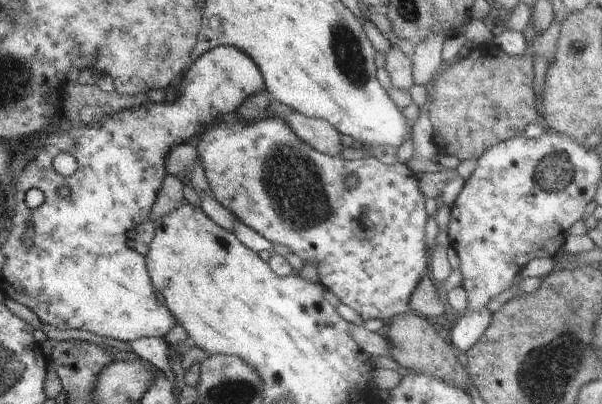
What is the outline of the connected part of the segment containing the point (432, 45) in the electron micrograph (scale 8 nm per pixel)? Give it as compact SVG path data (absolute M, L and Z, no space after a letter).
M443 34L432 36L424 42L419 42L412 56L412 76L415 85L430 87L439 74L441 65L441 49Z

